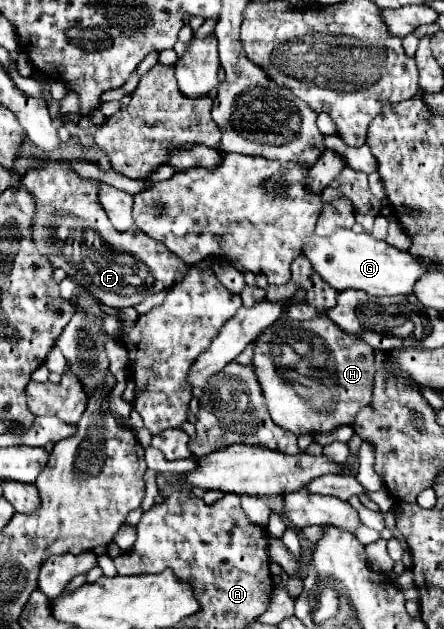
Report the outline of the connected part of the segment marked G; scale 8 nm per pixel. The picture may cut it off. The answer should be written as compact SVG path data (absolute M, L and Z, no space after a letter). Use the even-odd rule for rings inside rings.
M338 229L328 237L304 237L302 255L312 263L312 269L322 277L322 281L336 291L362 289L374 297L412 295L412 285L426 273L408 251L390 247L386 241L378 241L368 233L354 233L352 229Z

